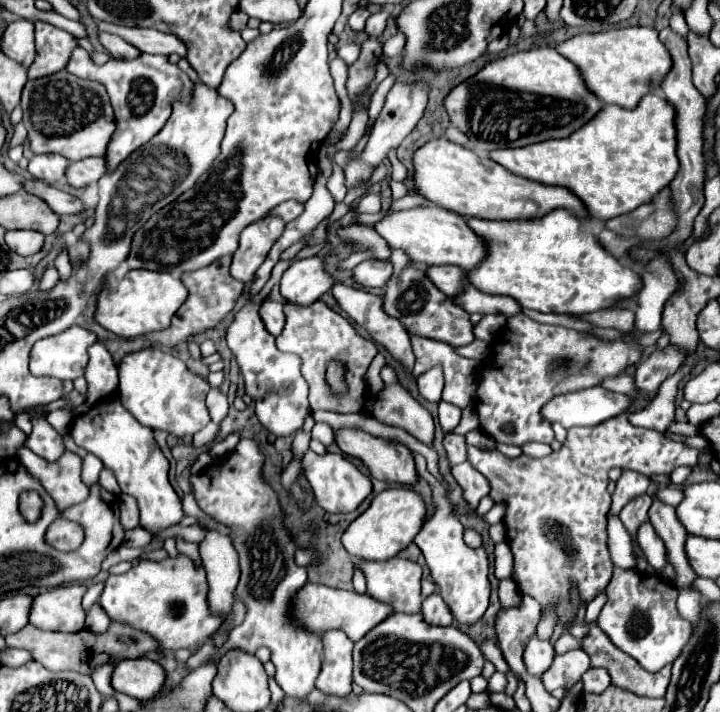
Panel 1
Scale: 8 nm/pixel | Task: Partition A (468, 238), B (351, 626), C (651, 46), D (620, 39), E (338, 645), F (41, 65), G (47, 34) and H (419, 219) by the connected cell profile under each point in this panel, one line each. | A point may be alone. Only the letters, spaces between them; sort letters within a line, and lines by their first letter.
A H
B
C D
E
F G

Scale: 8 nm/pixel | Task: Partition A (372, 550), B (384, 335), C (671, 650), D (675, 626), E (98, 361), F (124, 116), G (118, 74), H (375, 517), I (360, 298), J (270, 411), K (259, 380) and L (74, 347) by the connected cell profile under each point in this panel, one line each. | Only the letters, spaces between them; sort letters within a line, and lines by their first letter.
A H
B I
C D
E
F G
J K
L

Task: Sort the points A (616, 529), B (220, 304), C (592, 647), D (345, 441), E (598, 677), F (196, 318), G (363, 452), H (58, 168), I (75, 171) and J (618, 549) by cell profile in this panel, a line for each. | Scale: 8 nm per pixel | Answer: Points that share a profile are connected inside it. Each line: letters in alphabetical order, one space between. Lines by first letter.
A J
B F
C
D G
E
H
I

